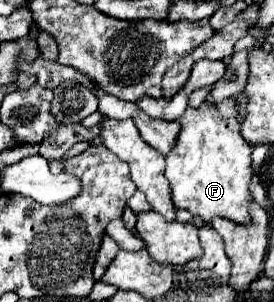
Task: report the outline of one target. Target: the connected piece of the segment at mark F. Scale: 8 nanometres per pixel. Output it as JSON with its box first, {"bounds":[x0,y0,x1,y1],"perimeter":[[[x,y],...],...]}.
{"bounds":[165,96,253,226],"perimeter":[[[237,96],[223,100],[219,106],[201,104],[199,108],[187,108],[179,118],[181,134],[175,148],[167,154],[165,178],[171,184],[173,204],[183,210],[189,210],[193,216],[199,216],[205,224],[213,218],[227,218],[235,224],[249,226],[249,206],[253,204],[251,196],[251,152],[239,132],[239,122],[235,114],[239,112]]]}

